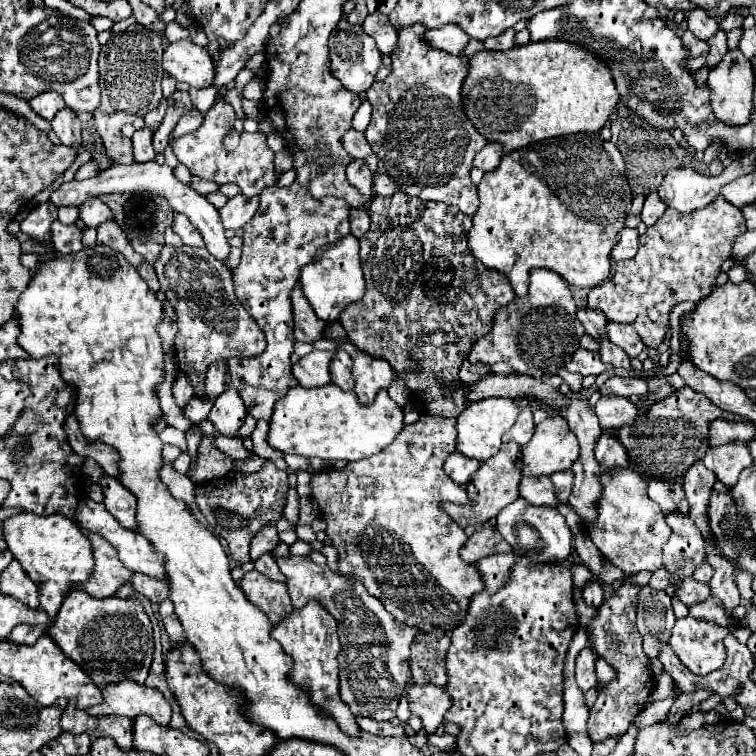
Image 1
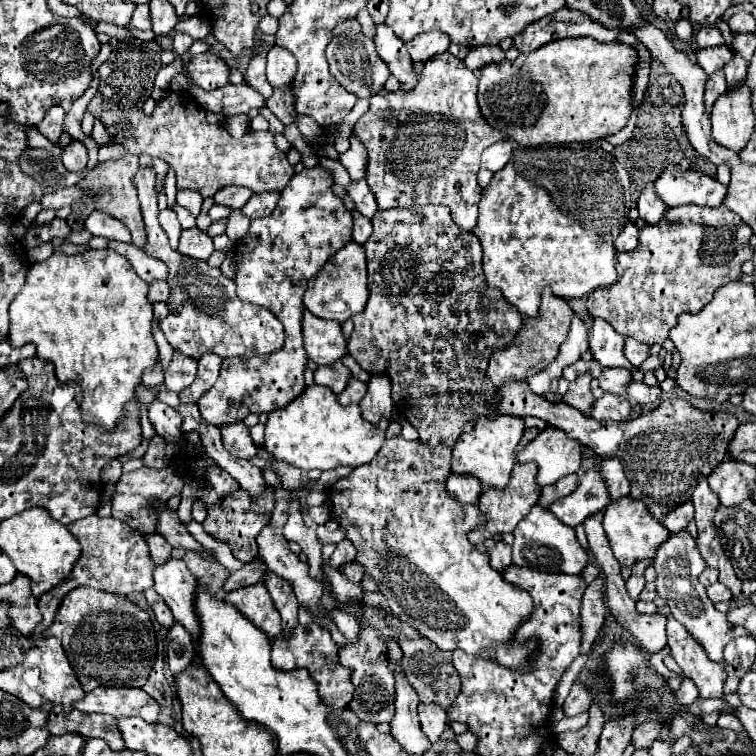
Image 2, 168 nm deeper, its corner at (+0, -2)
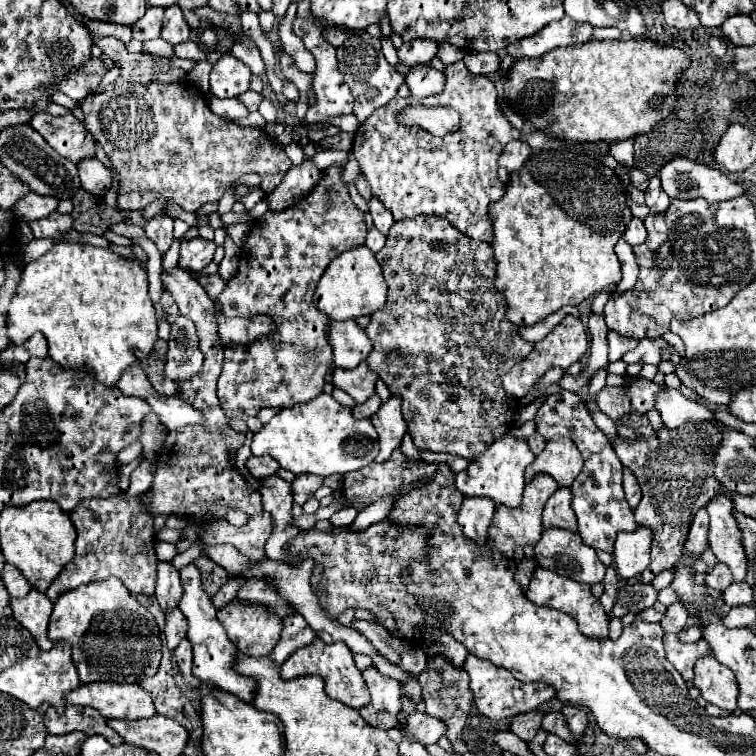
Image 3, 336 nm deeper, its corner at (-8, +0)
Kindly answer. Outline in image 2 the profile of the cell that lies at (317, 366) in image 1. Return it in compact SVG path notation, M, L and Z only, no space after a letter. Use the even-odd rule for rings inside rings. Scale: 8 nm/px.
M341 361L323 365L315 371L315 383L331 387L331 391L335 391L335 395L343 393L343 387L347 387L347 379L351 379L351 371Z

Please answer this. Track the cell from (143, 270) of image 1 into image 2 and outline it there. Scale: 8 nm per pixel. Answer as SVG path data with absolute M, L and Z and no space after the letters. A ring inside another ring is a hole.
M153 281L149 289L151 303L165 303L169 299L169 285L165 281Z

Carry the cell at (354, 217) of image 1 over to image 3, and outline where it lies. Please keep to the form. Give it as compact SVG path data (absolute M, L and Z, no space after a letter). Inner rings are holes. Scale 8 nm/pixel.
M371 227L369 233L367 233L367 241L365 241L365 245L367 245L373 253L377 253L377 251L385 245L385 235L379 233L375 227Z

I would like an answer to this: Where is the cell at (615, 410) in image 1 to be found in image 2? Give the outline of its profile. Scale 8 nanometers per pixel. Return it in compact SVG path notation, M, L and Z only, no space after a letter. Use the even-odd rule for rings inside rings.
M605 393L601 399L597 399L593 403L591 409L591 417L595 417L597 421L605 421L605 419L613 419L613 421L625 421L629 419L629 403L617 395Z

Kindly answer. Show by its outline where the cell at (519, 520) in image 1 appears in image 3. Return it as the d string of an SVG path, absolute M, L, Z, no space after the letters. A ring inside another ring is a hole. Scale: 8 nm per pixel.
M545 529L541 539L533 545L533 549L535 549L533 559L537 561L539 567L551 569L563 577L571 577L571 579L587 583L587 585L603 581L605 565L599 561L595 549L583 543L579 533L567 533L565 529Z

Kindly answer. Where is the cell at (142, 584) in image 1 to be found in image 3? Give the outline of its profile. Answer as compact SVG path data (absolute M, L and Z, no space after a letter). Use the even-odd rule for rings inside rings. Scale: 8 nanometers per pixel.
M175 607L175 609L165 609L165 637L167 637L167 647L175 649L179 645L179 641L185 637L187 633L187 619L183 617L183 613Z

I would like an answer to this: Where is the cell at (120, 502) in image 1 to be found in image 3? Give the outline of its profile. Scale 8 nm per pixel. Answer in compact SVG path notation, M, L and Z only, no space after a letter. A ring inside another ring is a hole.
M159 561L157 571L159 571L159 575L157 575L155 597L161 605L161 609L177 607L177 601L179 601L179 595L181 595L179 569L175 569L171 561Z

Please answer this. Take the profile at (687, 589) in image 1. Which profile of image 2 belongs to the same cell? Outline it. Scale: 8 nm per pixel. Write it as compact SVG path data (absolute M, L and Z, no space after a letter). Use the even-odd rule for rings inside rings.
M715 583L711 587L707 587L707 595L713 603L719 603L719 601L733 601L733 595L727 587L723 587L721 583Z

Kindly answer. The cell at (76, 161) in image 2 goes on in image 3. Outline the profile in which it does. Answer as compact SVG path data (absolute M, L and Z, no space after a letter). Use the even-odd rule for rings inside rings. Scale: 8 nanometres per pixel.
M87 157L79 161L77 169L81 177L81 187L91 191L93 195L103 195L105 189L109 189L113 183L109 169L101 161L97 161L97 157Z

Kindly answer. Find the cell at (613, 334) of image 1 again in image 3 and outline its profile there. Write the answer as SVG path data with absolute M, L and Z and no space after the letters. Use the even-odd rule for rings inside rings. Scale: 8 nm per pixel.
M665 339L639 341L639 345L633 351L623 355L623 361L625 363L655 363L655 365L659 365L663 361L661 359L663 351L669 351L669 349L673 351L671 343L667 343Z

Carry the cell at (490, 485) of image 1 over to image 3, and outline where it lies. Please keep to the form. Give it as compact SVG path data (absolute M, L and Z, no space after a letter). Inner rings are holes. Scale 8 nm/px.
M537 473L529 483L525 483L525 493L523 493L523 499L521 499L519 507L499 505L495 509L493 523L491 523L491 529L495 529L495 531L489 531L489 545L495 551L499 551L503 557L513 559L513 547L515 545L533 545L535 541L539 541L541 531L543 531L543 527L541 527L543 507L545 507L547 499L557 489L559 489L559 485L555 485L555 479L551 479L547 473Z

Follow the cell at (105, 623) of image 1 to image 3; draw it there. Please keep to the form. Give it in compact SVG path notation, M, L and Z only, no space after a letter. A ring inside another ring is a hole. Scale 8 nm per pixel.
M117 577L79 585L63 593L53 603L49 639L71 643L81 683L139 683L139 679L155 675L161 661L161 637L153 615L137 603Z

